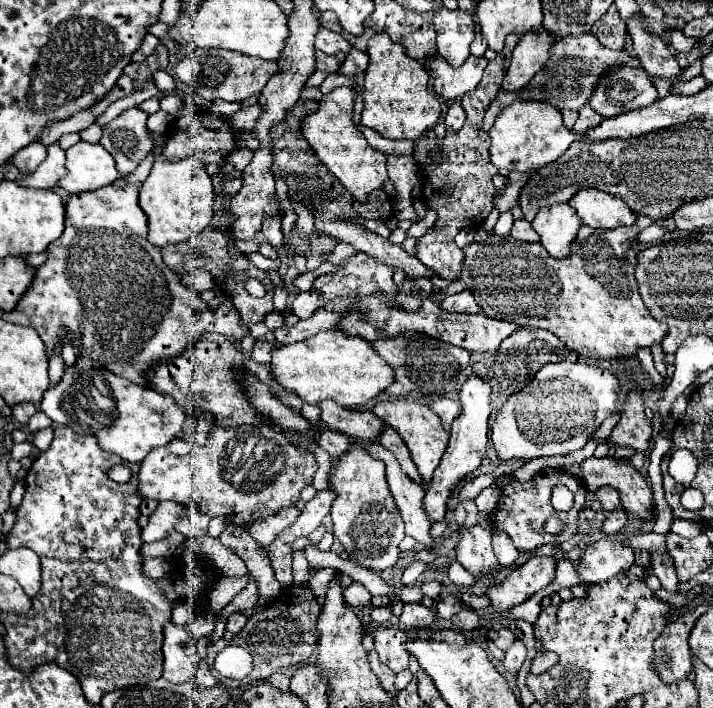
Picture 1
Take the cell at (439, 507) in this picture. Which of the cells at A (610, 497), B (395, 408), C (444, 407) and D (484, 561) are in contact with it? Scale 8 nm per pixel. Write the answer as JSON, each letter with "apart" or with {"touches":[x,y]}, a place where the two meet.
{"A":"apart","B":{"touches":[440,458]},"C":{"touches":[457,415]},"D":"apart"}

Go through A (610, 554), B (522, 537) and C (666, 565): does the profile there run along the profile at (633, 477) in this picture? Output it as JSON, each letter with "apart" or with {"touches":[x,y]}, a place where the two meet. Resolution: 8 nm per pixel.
{"A":"apart","B":{"touches":[584,484]},"C":"apart"}

